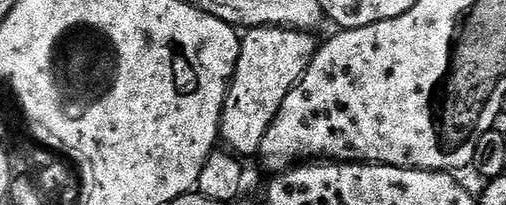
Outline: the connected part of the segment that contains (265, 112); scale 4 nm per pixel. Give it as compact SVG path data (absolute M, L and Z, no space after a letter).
M248 28L242 33L235 76L227 87L219 123L219 139L234 155L248 158L258 153L265 130L281 110L281 102L285 102L289 90L293 90L315 57L317 40L313 37L300 28Z

